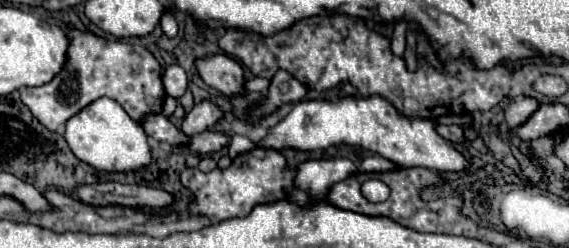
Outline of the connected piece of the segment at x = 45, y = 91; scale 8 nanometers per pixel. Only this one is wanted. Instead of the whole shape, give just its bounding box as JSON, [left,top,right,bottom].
[19,30,163,132]

